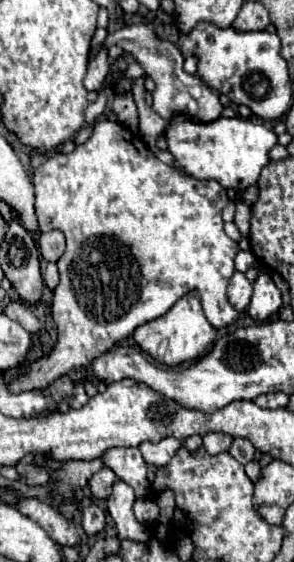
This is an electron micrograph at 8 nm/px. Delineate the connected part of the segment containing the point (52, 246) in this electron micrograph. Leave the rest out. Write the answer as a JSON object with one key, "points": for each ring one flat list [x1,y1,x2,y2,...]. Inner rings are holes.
{"points":[[49,230,39,236,39,250,45,260,57,262,65,252,65,236,59,230]]}

